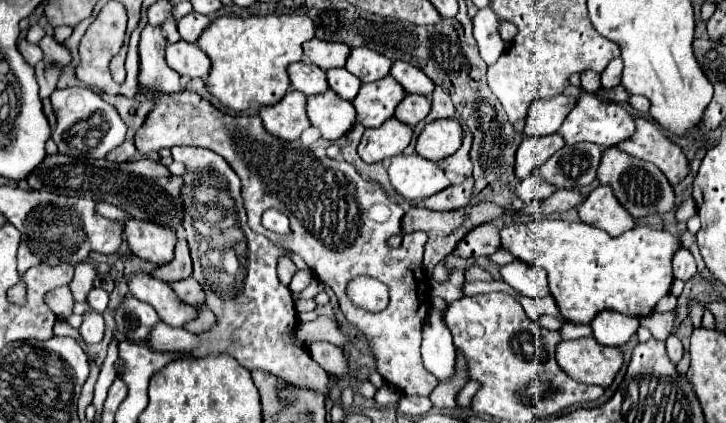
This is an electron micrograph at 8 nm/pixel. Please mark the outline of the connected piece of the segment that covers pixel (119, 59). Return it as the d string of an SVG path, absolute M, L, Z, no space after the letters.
M124 43L124 47L120 49L120 53L114 55L112 61L110 61L110 71L114 73L114 81L116 81L116 83L122 83L122 63L124 63L124 59L126 59L126 51L128 51L128 45Z

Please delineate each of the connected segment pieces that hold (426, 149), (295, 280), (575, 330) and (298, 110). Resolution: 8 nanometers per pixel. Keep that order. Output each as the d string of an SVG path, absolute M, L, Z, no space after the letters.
M438 119L428 123L416 143L416 153L424 159L440 161L450 157L462 145L462 127L456 119Z
M298 269L292 277L292 283L290 283L290 291L302 291L310 281L314 279L314 275L310 273L310 269Z
M564 323L560 331L562 331L564 339L578 339L578 337L592 337L594 335L590 325L570 325L570 323Z
M288 91L282 101L260 109L264 129L284 141L300 139L300 133L310 127L306 117L306 95L300 91Z

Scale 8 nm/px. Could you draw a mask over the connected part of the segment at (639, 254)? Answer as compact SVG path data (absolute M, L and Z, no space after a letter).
M538 219L528 223L512 223L500 229L502 247L510 249L520 261L546 269L552 297L556 299L562 317L570 323L590 323L598 311L612 309L628 317L646 317L652 313L654 305L670 291L672 285L672 257L680 247L680 241L668 231L650 229L646 225L636 225L634 229L622 233L620 237L610 237L606 231L590 227L582 221L562 221L562 219Z

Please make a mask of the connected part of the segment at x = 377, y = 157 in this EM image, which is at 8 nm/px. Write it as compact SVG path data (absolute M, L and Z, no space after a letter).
M388 119L382 127L366 129L360 141L360 157L366 163L378 163L386 157L400 155L412 139L412 127L398 119Z

